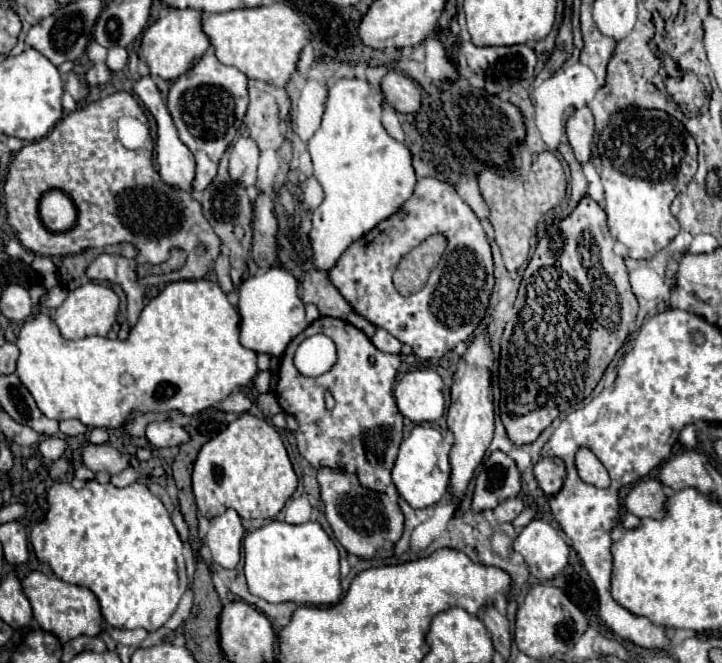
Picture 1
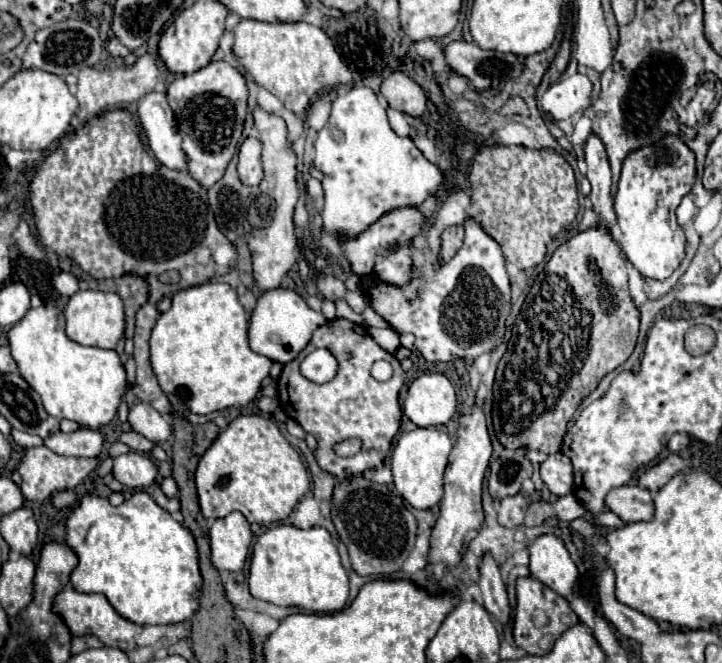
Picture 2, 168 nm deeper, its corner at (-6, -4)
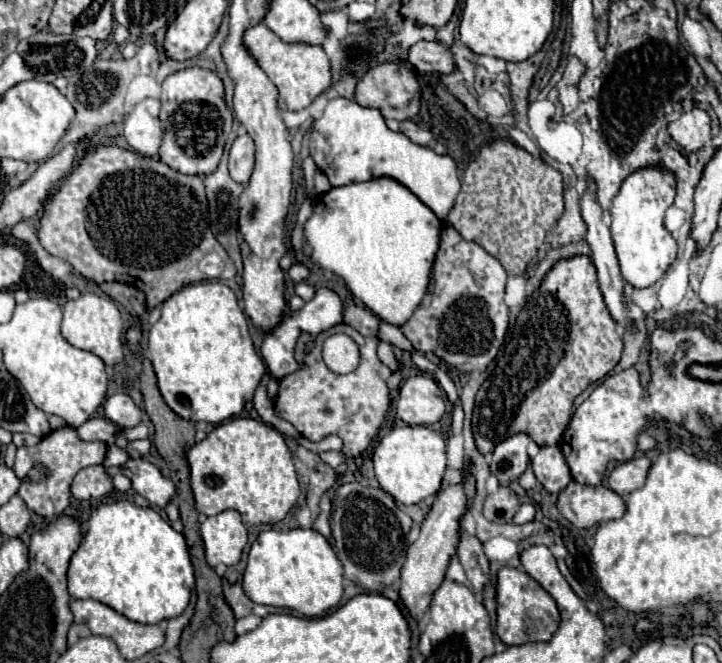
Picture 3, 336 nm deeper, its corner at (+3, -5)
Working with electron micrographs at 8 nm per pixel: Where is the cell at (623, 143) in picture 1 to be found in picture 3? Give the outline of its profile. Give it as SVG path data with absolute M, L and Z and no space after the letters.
M646 167L626 177L618 195L612 199L610 231L620 261L620 271L626 283L630 283L636 289L654 285L676 261L678 245L672 239L672 235L664 229L664 213L674 203L674 193L676 181L670 171Z

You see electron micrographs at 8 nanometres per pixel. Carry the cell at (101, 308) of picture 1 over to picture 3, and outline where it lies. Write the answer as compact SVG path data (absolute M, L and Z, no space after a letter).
M84 293L78 299L68 301L62 311L64 311L62 337L70 345L98 355L106 365L112 367L124 361L124 323L116 303L110 297Z

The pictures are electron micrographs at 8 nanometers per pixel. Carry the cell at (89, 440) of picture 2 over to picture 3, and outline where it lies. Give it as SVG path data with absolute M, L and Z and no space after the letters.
M88 419L84 425L78 427L78 435L84 441L104 441L108 445L114 445L118 437L118 427L112 421L106 419Z

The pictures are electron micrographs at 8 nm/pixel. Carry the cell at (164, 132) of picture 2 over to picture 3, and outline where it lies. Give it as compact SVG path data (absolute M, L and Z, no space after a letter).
M144 99L140 101L128 119L124 121L124 137L128 145L146 157L158 155L158 147L162 141L162 127L160 127L160 101L158 99Z

